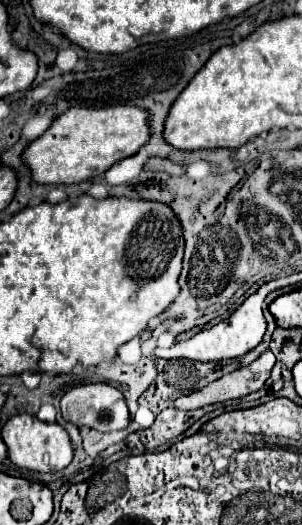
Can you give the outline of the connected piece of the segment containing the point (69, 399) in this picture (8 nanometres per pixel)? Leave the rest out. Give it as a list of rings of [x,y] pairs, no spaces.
[[[97,382],[97,384],[83,384],[83,386],[75,386],[71,390],[67,390],[61,398],[61,416],[83,428],[89,426],[93,430],[99,432],[113,432],[113,430],[123,430],[129,426],[129,410],[127,410],[127,402],[125,396],[119,388],[109,386],[105,382]]]

